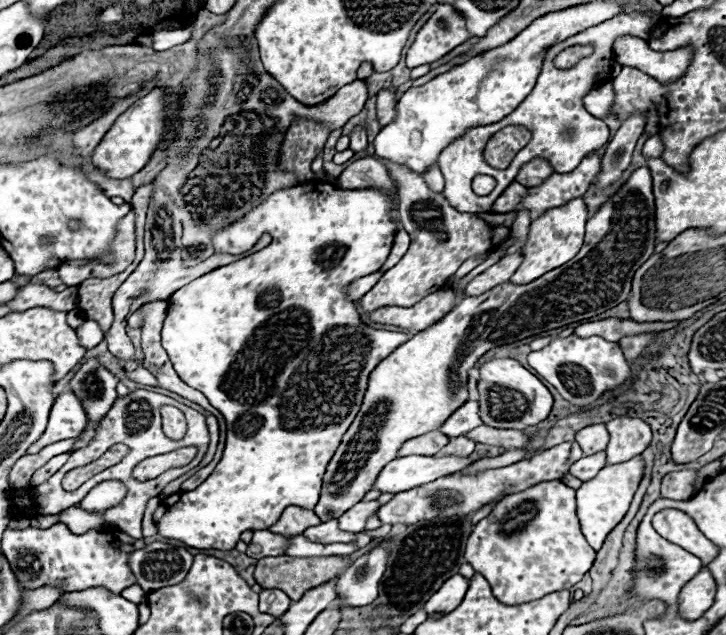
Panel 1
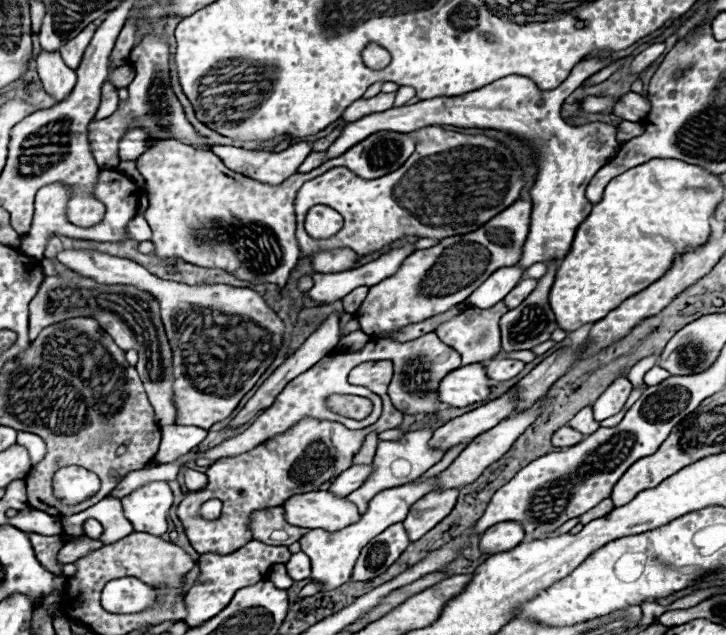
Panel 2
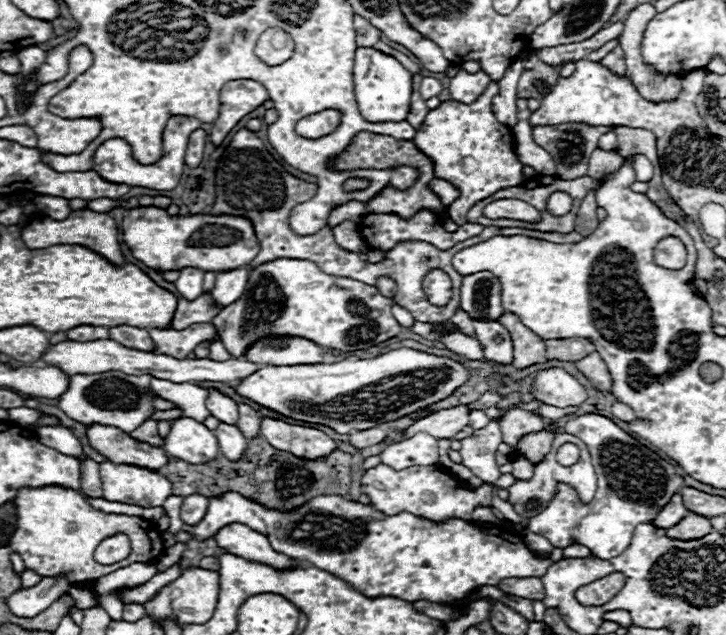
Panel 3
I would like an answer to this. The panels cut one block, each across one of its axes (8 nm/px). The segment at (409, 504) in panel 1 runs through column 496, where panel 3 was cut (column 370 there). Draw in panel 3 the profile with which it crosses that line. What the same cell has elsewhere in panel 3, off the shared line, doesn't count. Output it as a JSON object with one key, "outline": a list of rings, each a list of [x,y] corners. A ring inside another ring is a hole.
{"outline":[[[378,464],[376,468],[370,468],[362,474],[362,492],[370,496],[370,502],[380,512],[386,512],[388,516],[398,512],[412,512],[428,520],[448,520],[450,516],[466,518],[470,520],[470,512],[478,504],[492,506],[490,486],[484,484],[480,488],[468,488],[460,484],[456,478],[452,478],[448,472],[444,472],[440,466],[410,466],[404,470],[394,470],[386,464]]]}

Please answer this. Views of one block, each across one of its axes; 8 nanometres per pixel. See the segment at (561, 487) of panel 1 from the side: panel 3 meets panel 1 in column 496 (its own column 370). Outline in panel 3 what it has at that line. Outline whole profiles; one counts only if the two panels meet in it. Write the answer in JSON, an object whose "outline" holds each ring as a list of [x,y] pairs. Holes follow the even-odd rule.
{"outline":[[[224,492],[222,496],[210,498],[208,512],[206,516],[196,524],[196,536],[198,538],[212,538],[218,528],[232,524],[232,522],[242,522],[248,524],[248,528],[262,532],[270,546],[276,552],[282,552],[298,562],[306,562],[310,566],[318,566],[344,582],[348,582],[354,590],[362,592],[368,598],[376,596],[394,596],[402,600],[430,600],[430,602],[440,602],[440,604],[456,604],[456,602],[466,602],[468,594],[484,584],[496,586],[498,580],[502,578],[512,578],[512,576],[544,576],[546,570],[552,566],[550,558],[536,556],[526,548],[520,536],[506,532],[502,528],[480,528],[474,522],[460,520],[460,518],[448,518],[444,522],[432,522],[422,516],[410,514],[410,512],[400,512],[394,516],[386,516],[384,512],[376,510],[372,504],[360,504],[354,500],[346,500],[338,494],[320,494],[302,504],[296,510],[290,512],[278,512],[274,508],[266,508],[250,498],[244,498],[238,492]]]}

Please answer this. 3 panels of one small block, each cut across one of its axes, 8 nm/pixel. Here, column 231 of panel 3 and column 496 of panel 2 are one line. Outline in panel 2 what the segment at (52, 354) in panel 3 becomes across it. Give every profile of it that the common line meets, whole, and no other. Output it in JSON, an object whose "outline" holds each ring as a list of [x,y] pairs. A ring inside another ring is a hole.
{"outline":[[[496,358],[486,366],[486,374],[488,374],[490,380],[504,382],[504,380],[514,378],[522,368],[524,368],[524,362],[520,362],[520,360],[510,360],[510,358],[500,360],[500,358]]]}

